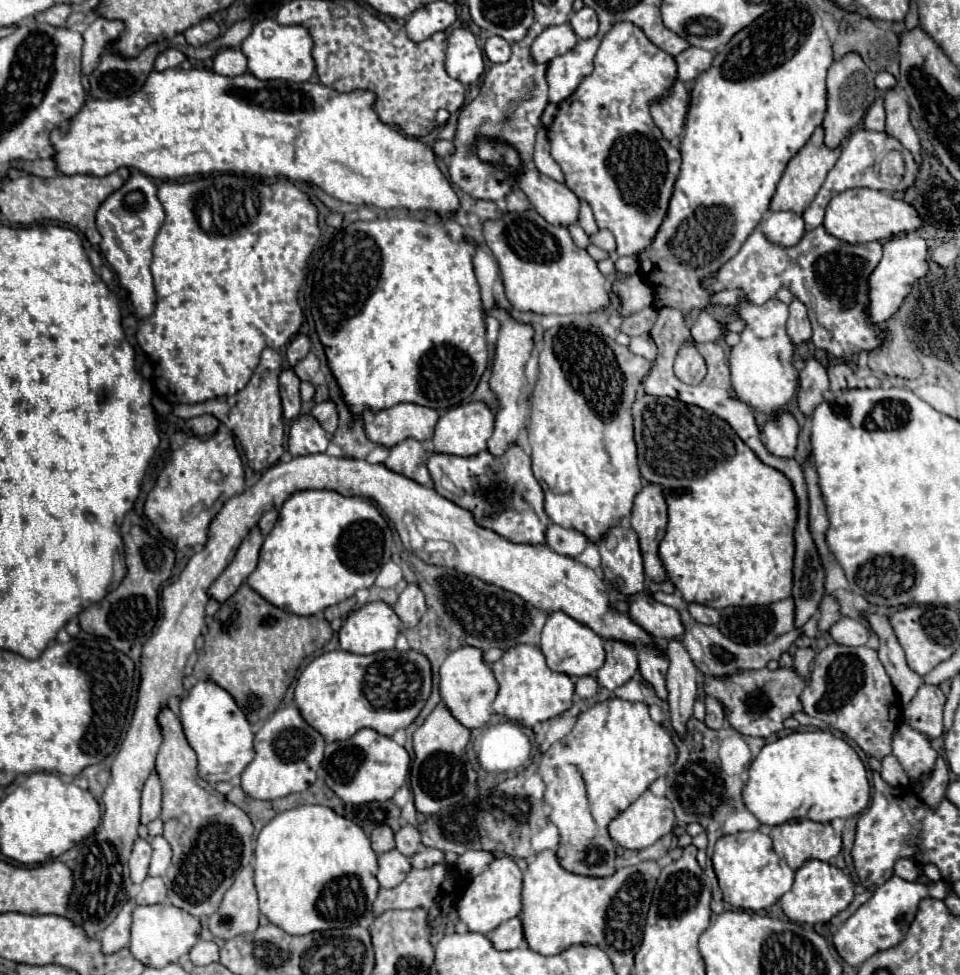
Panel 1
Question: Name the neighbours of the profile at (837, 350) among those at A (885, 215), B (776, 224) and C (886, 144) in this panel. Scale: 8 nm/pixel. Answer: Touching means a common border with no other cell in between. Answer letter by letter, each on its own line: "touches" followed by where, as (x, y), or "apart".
A: touches (847, 241)
B: touches (776, 244)
C: touches (814, 228)

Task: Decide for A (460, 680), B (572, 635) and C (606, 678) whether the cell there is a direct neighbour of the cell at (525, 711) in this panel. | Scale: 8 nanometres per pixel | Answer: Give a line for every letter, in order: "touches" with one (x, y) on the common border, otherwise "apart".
A: touches (498, 688)
B: touches (557, 671)
C: apart

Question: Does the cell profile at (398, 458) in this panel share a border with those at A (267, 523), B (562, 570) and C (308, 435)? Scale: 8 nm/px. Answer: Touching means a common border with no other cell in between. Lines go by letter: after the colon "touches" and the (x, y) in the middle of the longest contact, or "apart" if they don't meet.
A: apart
B: touches (406, 476)
C: apart

